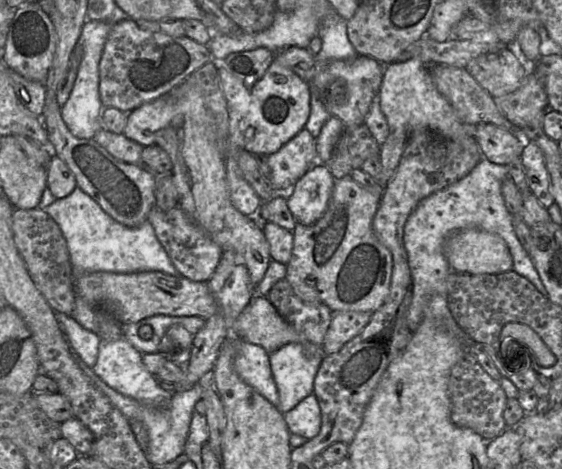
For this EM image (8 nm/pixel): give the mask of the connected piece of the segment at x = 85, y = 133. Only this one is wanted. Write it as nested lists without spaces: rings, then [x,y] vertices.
[[[87,20],[74,50],[78,58],[78,74],[66,103],[61,106],[61,116],[71,134],[80,139],[91,139],[103,127],[101,114],[104,109],[99,94],[99,63],[113,24]]]

